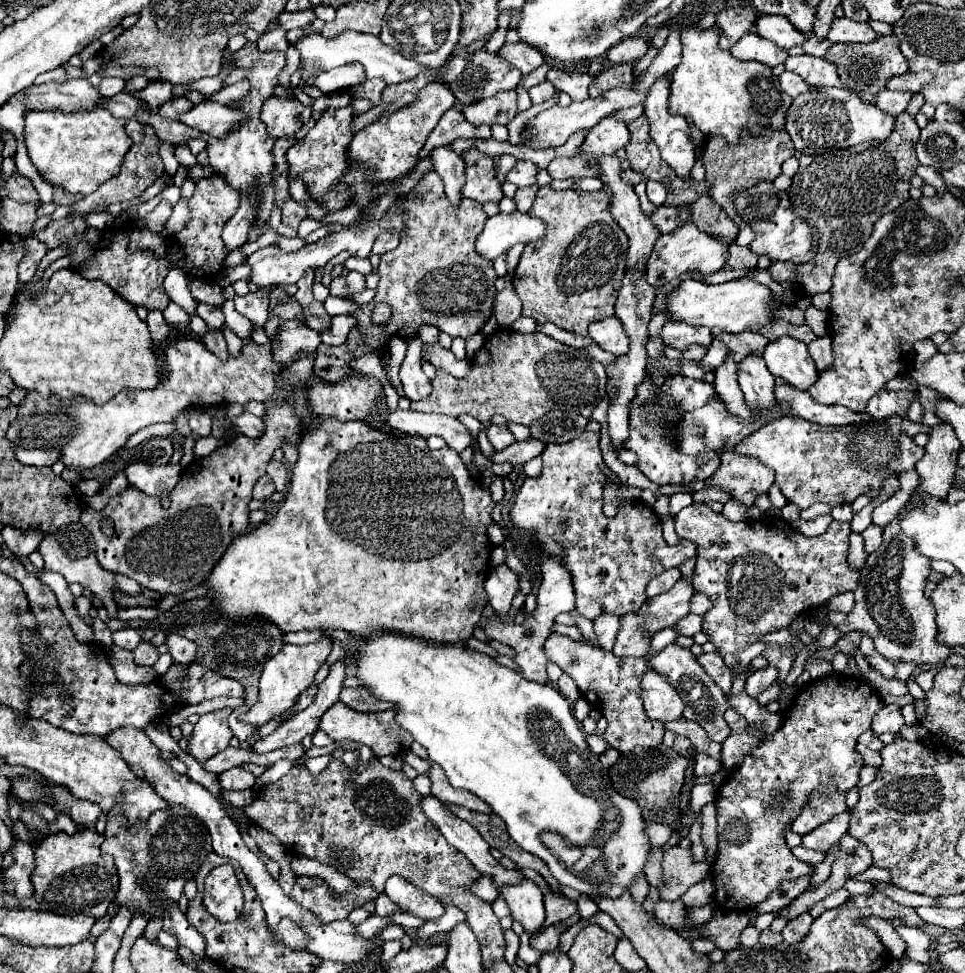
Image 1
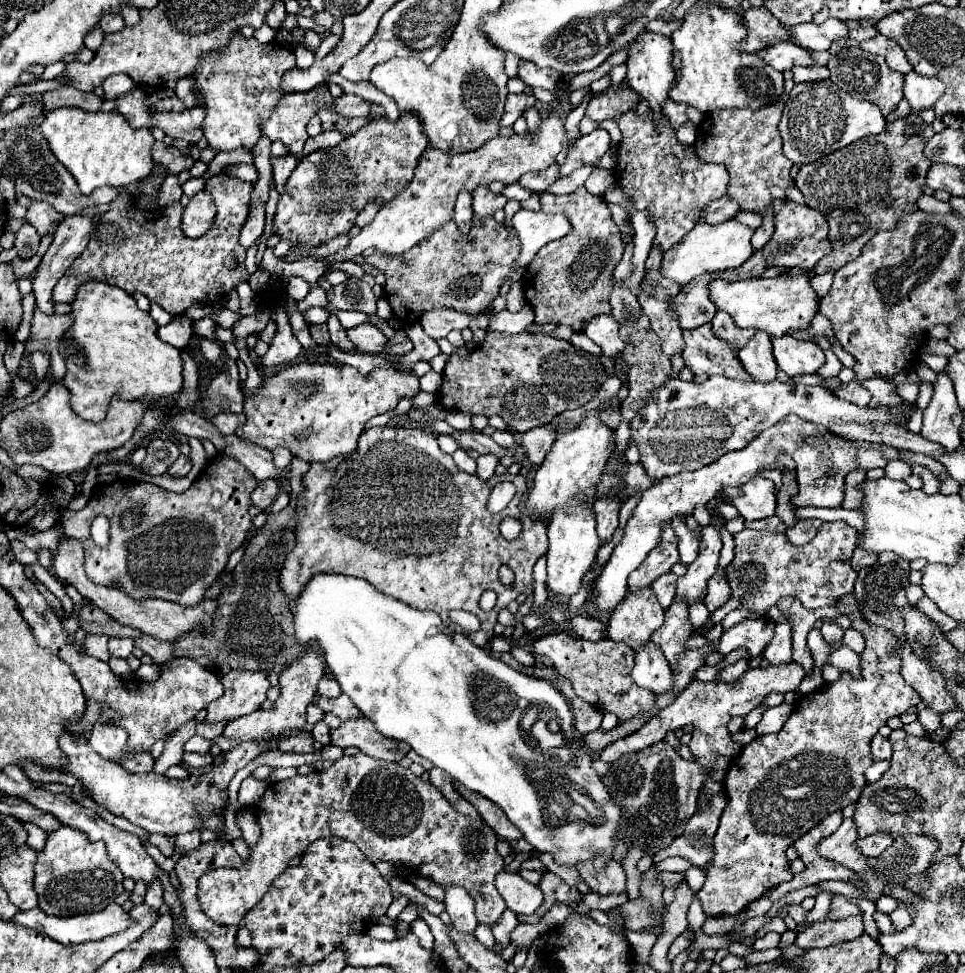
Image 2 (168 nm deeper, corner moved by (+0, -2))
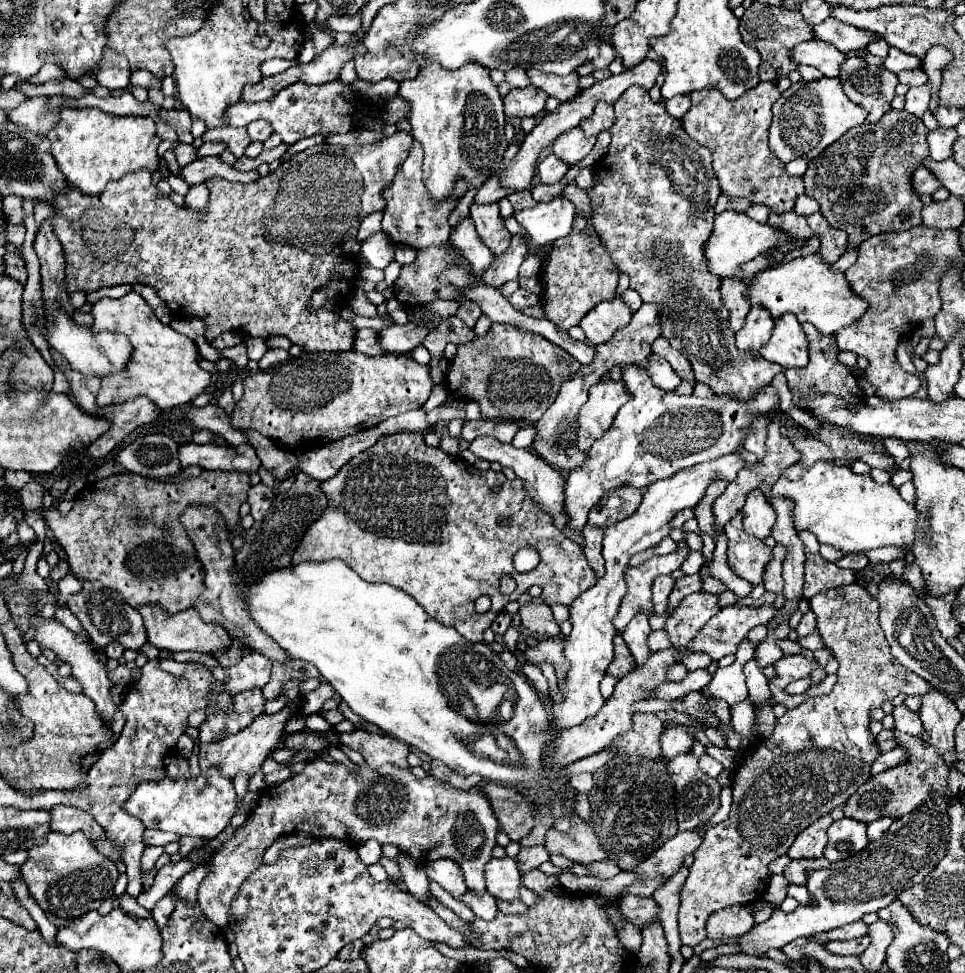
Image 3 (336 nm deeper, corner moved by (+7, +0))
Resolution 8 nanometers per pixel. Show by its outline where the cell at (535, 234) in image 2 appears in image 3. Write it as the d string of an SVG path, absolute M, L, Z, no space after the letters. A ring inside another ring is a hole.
M556 197L548 203L536 203L532 209L518 211L514 217L526 229L530 241L542 249L546 243L566 237L572 231L574 205L566 197Z

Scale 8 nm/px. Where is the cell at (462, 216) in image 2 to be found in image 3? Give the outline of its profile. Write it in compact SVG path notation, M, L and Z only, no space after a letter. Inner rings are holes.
M466 217L450 235L450 241L454 247L458 247L462 251L462 255L470 261L472 273L474 275L482 275L486 271L488 265L492 265L494 255L490 253L490 249L486 249L484 241L478 237L476 229L474 229L474 221L470 217Z

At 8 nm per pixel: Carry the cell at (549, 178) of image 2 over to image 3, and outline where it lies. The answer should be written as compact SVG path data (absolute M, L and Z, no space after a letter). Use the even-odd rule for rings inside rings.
M548 155L540 165L538 165L538 177L542 183L556 183L560 181L566 173L568 173L568 165L564 161L560 161L558 157L554 155Z

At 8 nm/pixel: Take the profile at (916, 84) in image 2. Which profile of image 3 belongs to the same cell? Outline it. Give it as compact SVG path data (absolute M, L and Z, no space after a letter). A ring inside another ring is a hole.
M930 83L920 87L910 87L910 91L906 93L904 109L916 117L922 117L928 111L928 103L930 103Z

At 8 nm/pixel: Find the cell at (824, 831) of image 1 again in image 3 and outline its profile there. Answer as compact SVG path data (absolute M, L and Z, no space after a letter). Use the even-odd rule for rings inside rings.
M840 819L834 821L828 829L828 845L824 849L824 857L828 861L840 861L844 857L854 855L856 851L864 849L868 845L868 835L866 835L866 823L854 821L854 819ZM840 841L848 841L850 843L850 851L838 851L838 843Z

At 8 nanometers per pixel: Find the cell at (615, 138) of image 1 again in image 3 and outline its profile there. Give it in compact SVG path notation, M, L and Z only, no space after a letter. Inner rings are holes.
M580 127L570 129L566 133L562 133L554 143L552 143L552 153L566 161L568 165L574 165L576 161L580 161L582 157L586 157L590 153L590 149L594 147L596 137L586 137L584 131Z

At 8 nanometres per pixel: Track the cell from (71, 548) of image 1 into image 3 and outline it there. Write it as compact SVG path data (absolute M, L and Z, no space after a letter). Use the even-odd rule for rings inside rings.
M144 605L138 611L140 611L140 615L144 617L144 623L146 623L148 643L156 645L158 649L166 649L166 651L172 651L172 653L174 651L198 651L198 653L204 653L204 655L214 655L214 653L226 651L232 645L232 637L220 625L202 623L194 609L186 609L186 611L168 615L158 605Z

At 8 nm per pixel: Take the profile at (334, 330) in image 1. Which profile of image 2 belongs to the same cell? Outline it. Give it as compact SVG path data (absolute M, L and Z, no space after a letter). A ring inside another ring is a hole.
M361 323L357 327L351 327L347 329L347 335L353 341L355 349L363 353L381 353L383 345L387 343L387 337L371 323Z

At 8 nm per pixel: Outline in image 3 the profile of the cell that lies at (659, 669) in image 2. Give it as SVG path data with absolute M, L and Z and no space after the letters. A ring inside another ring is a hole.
M638 613L638 617L634 617L634 621L630 621L630 625L626 625L626 629L622 631L622 639L626 641L632 657L636 659L636 665L642 665L650 655L646 645L650 633L652 631L648 625L648 613Z

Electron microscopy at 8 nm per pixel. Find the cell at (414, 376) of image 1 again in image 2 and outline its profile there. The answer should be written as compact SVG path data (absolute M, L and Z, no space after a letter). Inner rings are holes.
M429 371L427 375L423 375L423 377L419 379L419 383L421 383L421 391L435 393L435 391L439 389L439 385L441 385L441 375L435 373L435 371Z

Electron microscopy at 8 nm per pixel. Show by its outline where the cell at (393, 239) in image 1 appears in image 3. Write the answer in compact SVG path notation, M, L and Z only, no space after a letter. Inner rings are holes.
M398 247L396 250L396 261L402 265L410 264L416 259L417 252L411 247Z

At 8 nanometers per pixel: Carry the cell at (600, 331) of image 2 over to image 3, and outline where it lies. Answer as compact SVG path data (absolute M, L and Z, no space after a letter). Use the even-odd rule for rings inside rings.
M614 297L612 301L602 301L594 309L590 309L582 321L580 329L586 333L586 339L594 345L606 343L612 339L612 335L626 327L630 323L632 309L628 303L624 303L620 297Z

